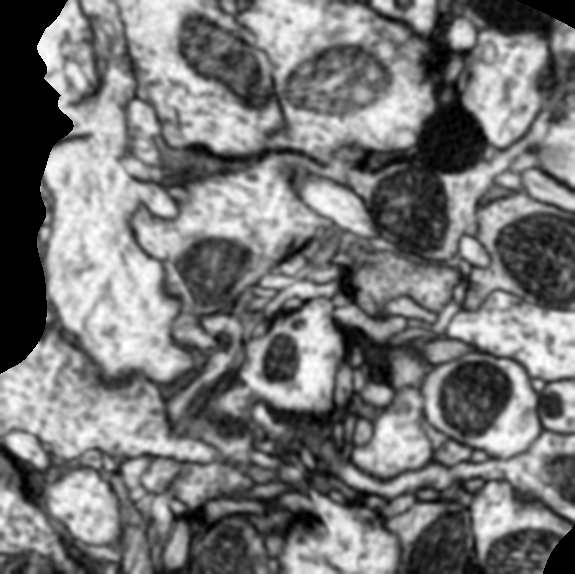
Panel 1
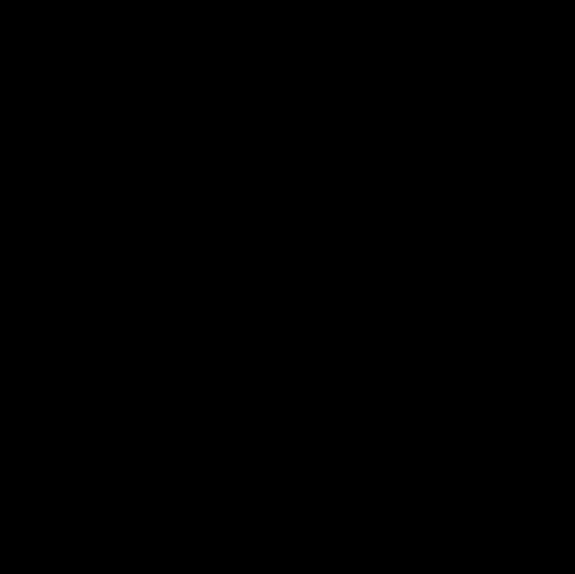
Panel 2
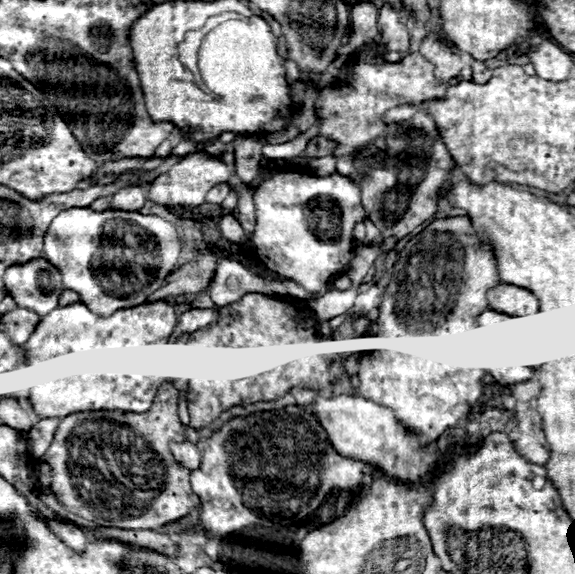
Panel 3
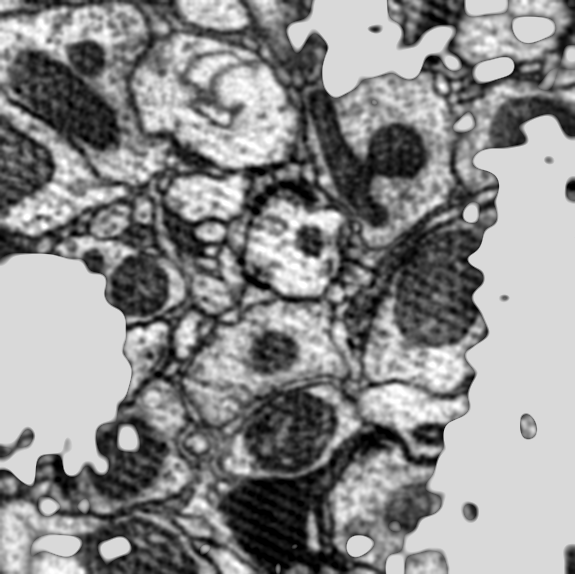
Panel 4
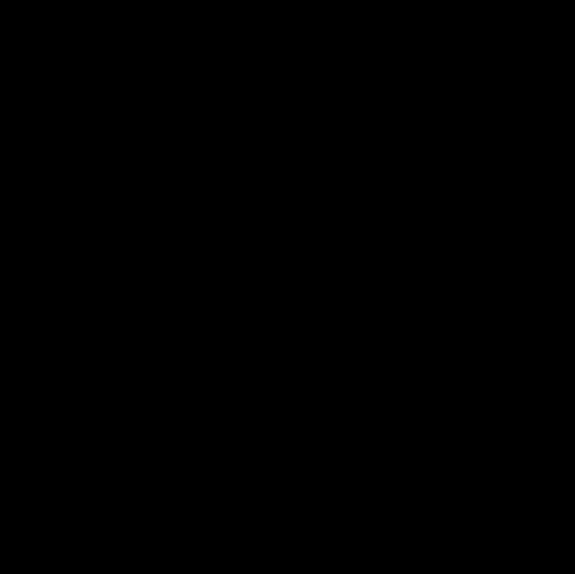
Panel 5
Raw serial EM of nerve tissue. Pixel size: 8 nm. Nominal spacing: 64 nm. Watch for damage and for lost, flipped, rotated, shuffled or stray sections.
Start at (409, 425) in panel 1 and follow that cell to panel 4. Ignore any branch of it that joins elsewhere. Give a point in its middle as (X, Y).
(195, 198)

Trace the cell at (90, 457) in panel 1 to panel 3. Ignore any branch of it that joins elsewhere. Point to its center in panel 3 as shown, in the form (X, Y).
(481, 73)

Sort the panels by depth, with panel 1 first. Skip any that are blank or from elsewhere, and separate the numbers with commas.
1, 3, 4

